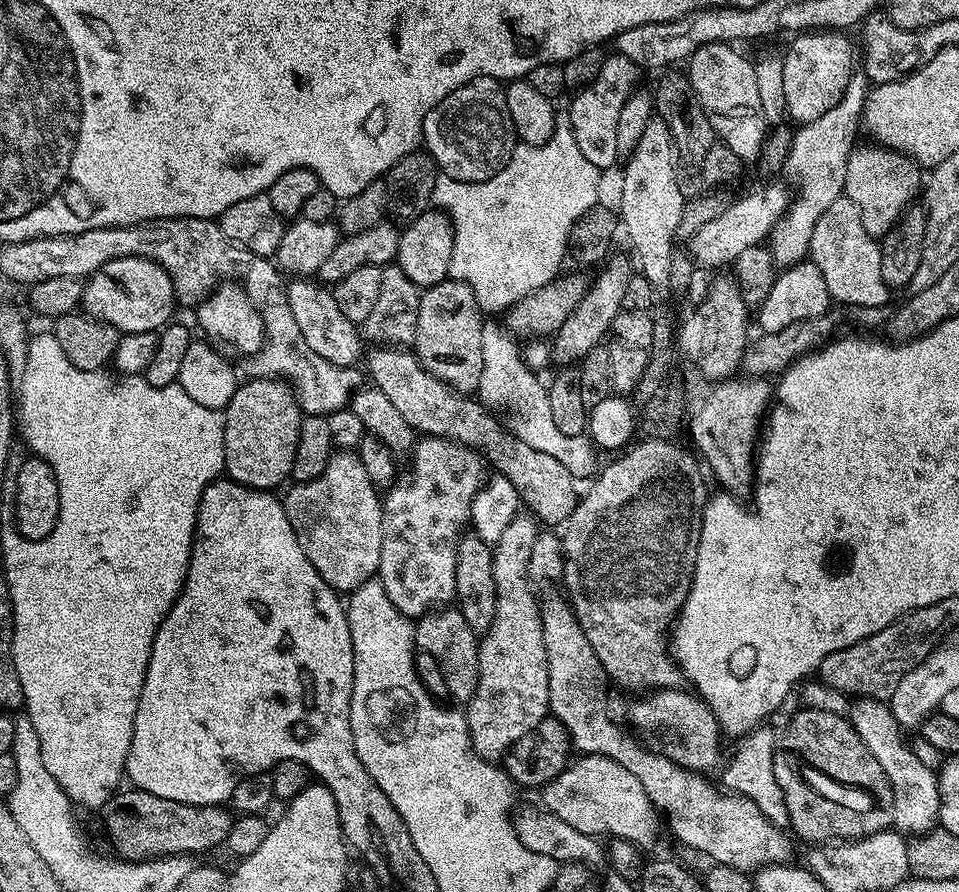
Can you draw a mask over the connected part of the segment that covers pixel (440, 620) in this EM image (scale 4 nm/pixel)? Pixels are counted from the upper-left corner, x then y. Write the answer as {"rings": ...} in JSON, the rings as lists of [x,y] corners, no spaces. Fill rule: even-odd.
{"rings":[[[448,606],[435,614],[417,619],[414,624],[414,644],[421,653],[429,652],[434,663],[440,667],[440,676],[448,692],[456,700],[467,702],[472,699],[478,686],[478,634],[466,622],[459,607]],[[421,648],[421,649],[420,649]]]}

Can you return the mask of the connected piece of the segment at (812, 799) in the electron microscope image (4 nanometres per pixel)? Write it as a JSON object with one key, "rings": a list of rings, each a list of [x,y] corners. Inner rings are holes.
{"rings":[[[773,751],[772,757],[774,758],[774,778],[778,778],[778,786],[782,786],[782,798],[786,802],[788,824],[791,831],[793,833],[796,831],[808,843],[808,846],[824,846],[829,842],[847,842],[862,836],[869,836],[871,832],[883,832],[892,824],[892,813],[889,809],[876,806],[871,812],[862,813],[822,798],[821,794],[815,793],[803,780],[801,769],[792,768],[791,762],[788,761],[790,756],[787,751]]]}

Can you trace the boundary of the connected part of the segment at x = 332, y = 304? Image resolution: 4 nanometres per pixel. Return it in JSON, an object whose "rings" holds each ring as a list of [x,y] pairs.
{"rings":[[[292,278],[287,281],[288,301],[290,302],[290,311],[294,314],[294,318],[298,322],[299,328],[302,329],[302,338],[306,338],[306,343],[310,346],[310,350],[315,350],[321,358],[326,358],[326,362],[334,362],[334,366],[339,368],[351,368],[357,363],[356,359],[360,356],[360,344],[362,345],[362,332],[357,325],[350,322],[350,318],[346,318],[346,314],[342,314],[342,310],[338,310],[338,302],[332,297],[331,291],[323,283],[317,282],[312,278]]]}

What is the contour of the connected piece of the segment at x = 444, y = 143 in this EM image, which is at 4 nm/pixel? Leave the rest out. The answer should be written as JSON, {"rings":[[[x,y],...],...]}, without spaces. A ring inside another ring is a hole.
{"rings":[[[480,76],[477,80],[466,82],[466,86],[458,86],[454,94],[442,98],[442,102],[438,102],[438,106],[434,106],[430,114],[426,114],[422,144],[434,158],[437,169],[443,175],[462,182],[482,182],[489,180],[508,165],[518,141],[514,122],[510,118],[510,110],[506,110],[504,90],[505,85],[501,81]]]}

